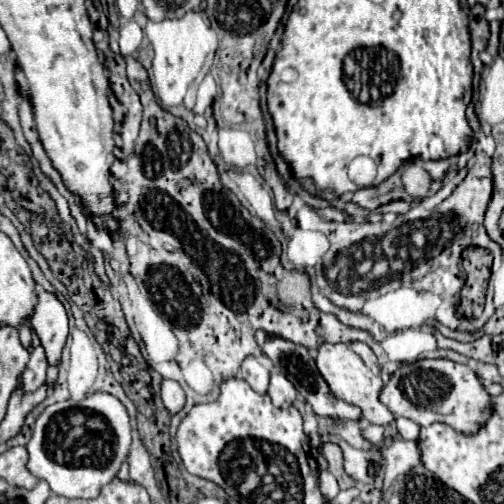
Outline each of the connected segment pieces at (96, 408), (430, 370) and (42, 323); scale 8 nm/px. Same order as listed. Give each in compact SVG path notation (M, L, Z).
M96 392L92 396L86 396L84 400L64 400L56 402L52 406L46 406L44 412L38 416L32 438L28 442L28 470L50 484L50 490L64 498L96 498L100 494L100 488L108 484L120 470L120 464L128 456L130 448L130 420L126 414L124 404L108 394L108 392Z
M418 360L400 366L384 384L380 400L392 414L410 418L420 426L446 422L464 434L476 434L490 414L490 394L482 388L478 376L466 364L452 360Z
M40 290L32 314L32 330L46 348L48 364L58 364L68 338L68 314L64 304L50 292Z

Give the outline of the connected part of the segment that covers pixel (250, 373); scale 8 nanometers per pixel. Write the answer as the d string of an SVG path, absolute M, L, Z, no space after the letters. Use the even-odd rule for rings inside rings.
M254 356L244 358L242 368L240 368L240 374L242 374L242 378L244 378L256 392L266 394L266 390L268 390L268 376L270 376L270 374L268 374L266 366L262 366Z

